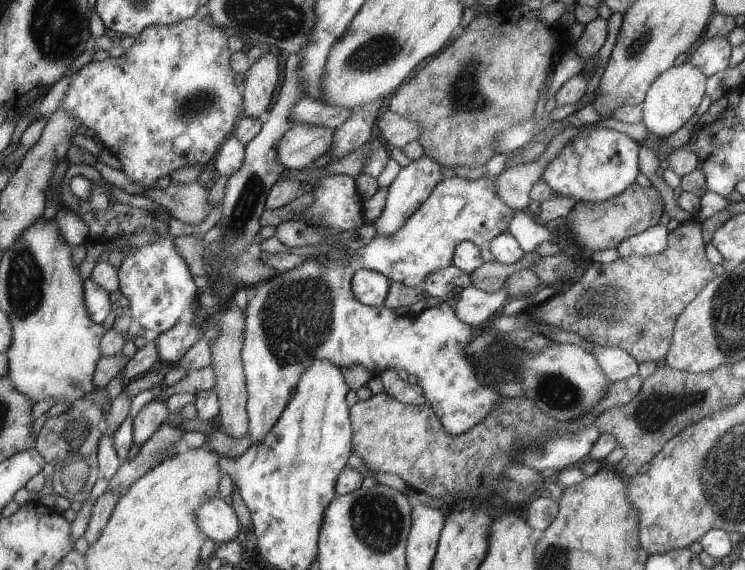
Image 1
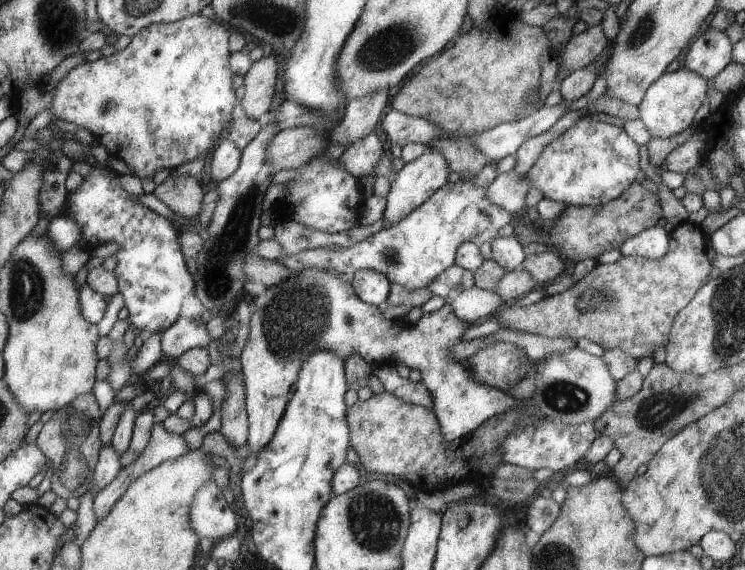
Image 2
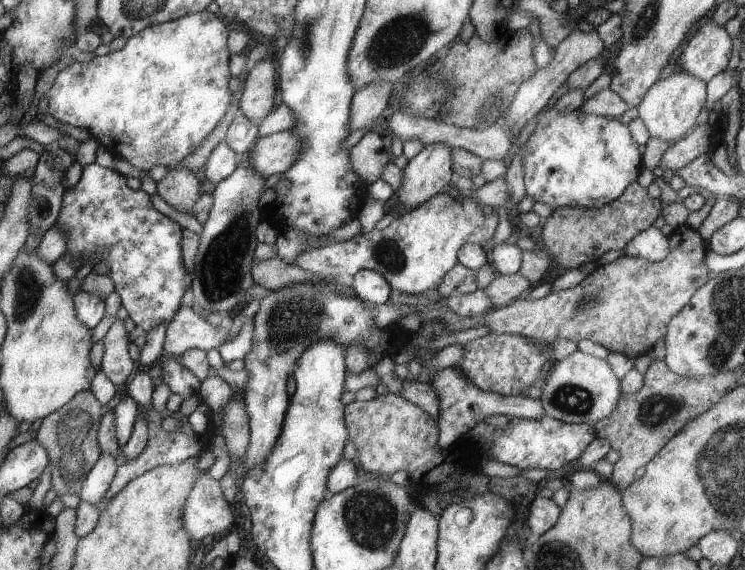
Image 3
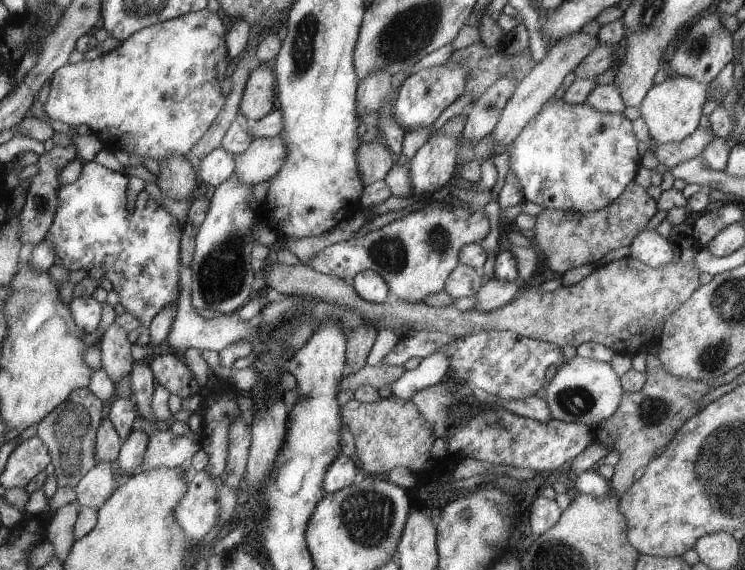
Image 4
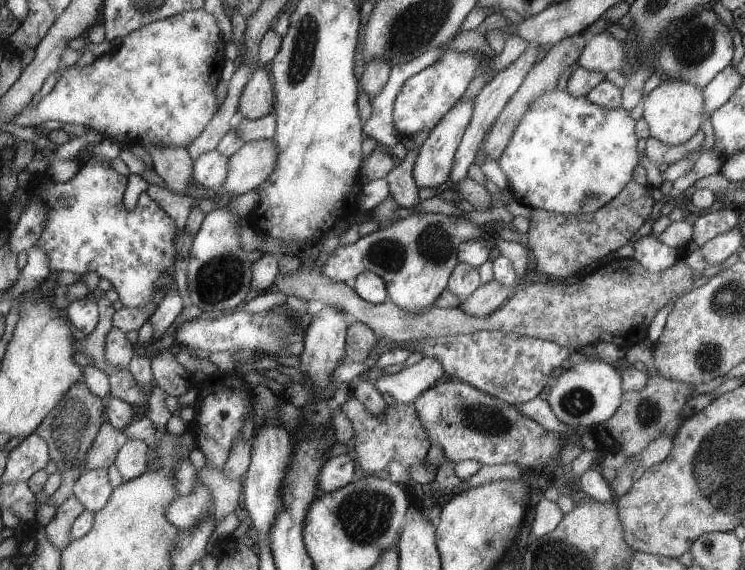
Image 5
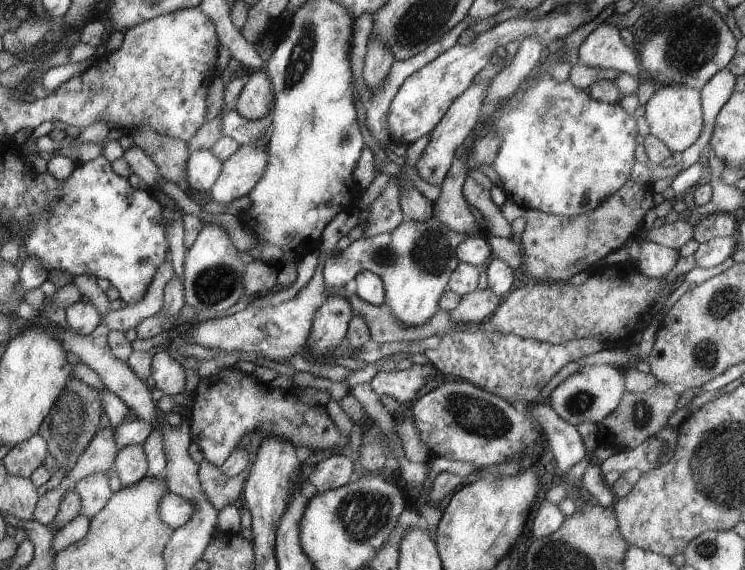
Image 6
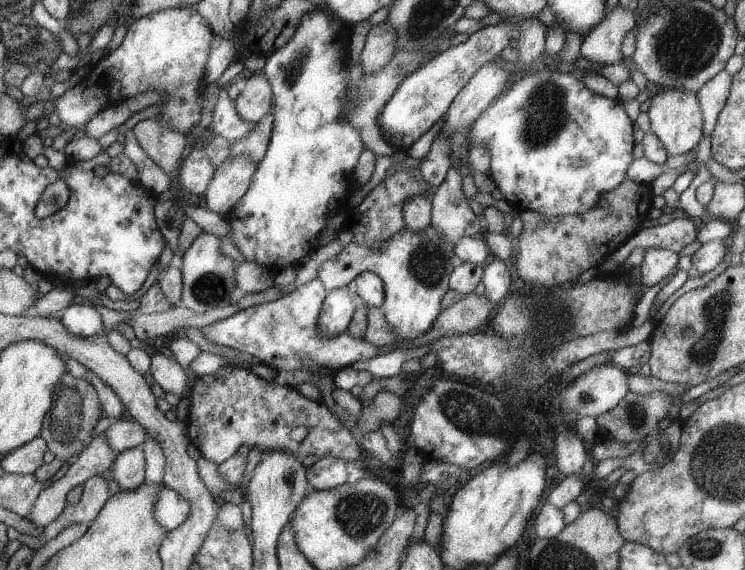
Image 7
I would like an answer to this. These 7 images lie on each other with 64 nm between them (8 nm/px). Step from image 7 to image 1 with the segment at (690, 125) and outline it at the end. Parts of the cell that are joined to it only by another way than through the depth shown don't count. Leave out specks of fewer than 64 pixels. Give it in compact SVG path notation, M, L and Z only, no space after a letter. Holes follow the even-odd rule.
M687 61L679 66L671 66L670 70L662 73L649 88L648 96L640 104L643 119L642 123L650 133L664 139L682 128L694 114L704 98L704 86L706 86L706 74L694 63Z

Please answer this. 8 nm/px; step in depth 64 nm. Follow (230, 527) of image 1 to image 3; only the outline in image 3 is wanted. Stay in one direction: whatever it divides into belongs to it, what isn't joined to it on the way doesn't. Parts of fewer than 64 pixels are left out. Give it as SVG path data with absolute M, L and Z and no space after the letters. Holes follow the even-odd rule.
M208 471L201 472L201 478L185 502L183 521L186 530L200 542L206 536L218 536L222 532L225 535L234 524L232 510L222 491Z

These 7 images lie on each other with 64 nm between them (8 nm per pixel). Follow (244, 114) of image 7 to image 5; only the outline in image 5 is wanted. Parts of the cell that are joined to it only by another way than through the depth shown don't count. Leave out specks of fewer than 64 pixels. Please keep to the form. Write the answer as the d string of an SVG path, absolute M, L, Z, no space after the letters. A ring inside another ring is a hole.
M256 66L245 85L238 105L238 116L244 119L259 119L275 109L273 78L266 68Z

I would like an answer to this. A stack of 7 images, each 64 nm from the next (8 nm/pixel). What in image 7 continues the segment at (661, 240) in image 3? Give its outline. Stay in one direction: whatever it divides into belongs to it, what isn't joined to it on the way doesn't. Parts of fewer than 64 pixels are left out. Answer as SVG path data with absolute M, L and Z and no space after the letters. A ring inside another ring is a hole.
M650 247L640 263L640 280L646 288L666 278L678 264L678 253L673 250Z

